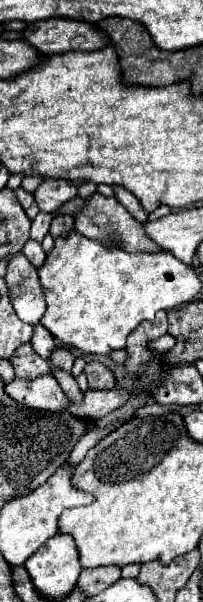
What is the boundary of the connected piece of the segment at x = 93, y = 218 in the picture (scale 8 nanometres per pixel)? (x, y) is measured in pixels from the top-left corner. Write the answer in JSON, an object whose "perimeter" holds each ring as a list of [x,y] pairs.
{"perimeter":[[[98,192],[84,200],[82,210],[78,210],[74,214],[74,224],[80,234],[84,234],[86,238],[100,240],[104,244],[110,244],[112,236],[114,236],[118,244],[122,244],[126,250],[132,250],[132,252],[138,252],[138,250],[140,252],[158,252],[160,250],[158,246],[152,246],[152,242],[148,242],[148,238],[144,238],[144,230],[140,230],[138,222],[126,212],[126,208],[122,204],[118,204],[114,198],[106,198]]]}

